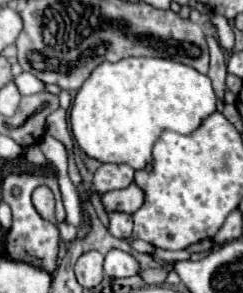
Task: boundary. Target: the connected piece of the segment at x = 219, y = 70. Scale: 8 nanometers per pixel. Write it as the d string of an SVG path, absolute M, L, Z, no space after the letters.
M207 36L207 44L209 44L209 54L211 54L211 62L209 62L207 76L211 78L211 84L213 84L215 94L219 98L223 98L223 92L225 92L225 76L227 76L223 50L221 50L219 42L213 36Z

